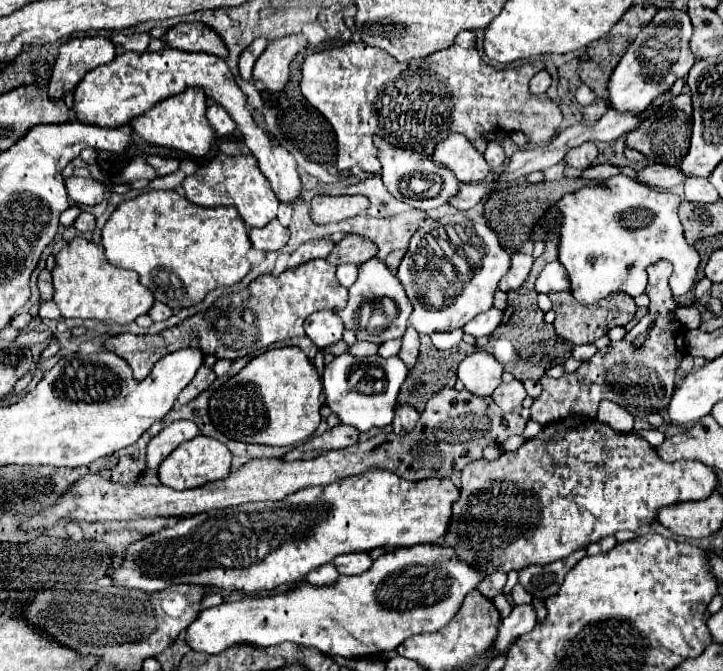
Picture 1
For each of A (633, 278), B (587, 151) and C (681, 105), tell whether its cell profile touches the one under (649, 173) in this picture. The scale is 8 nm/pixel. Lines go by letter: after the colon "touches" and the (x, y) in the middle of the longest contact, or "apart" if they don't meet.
A: touches (651, 186)
B: apart
C: touches (663, 163)

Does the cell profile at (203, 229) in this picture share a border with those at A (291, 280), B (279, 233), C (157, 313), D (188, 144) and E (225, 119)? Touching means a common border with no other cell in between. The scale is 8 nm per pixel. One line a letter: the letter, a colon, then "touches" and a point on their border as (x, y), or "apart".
A: touches (218, 287)
B: touches (249, 238)
C: touches (164, 303)
D: apart
E: apart

